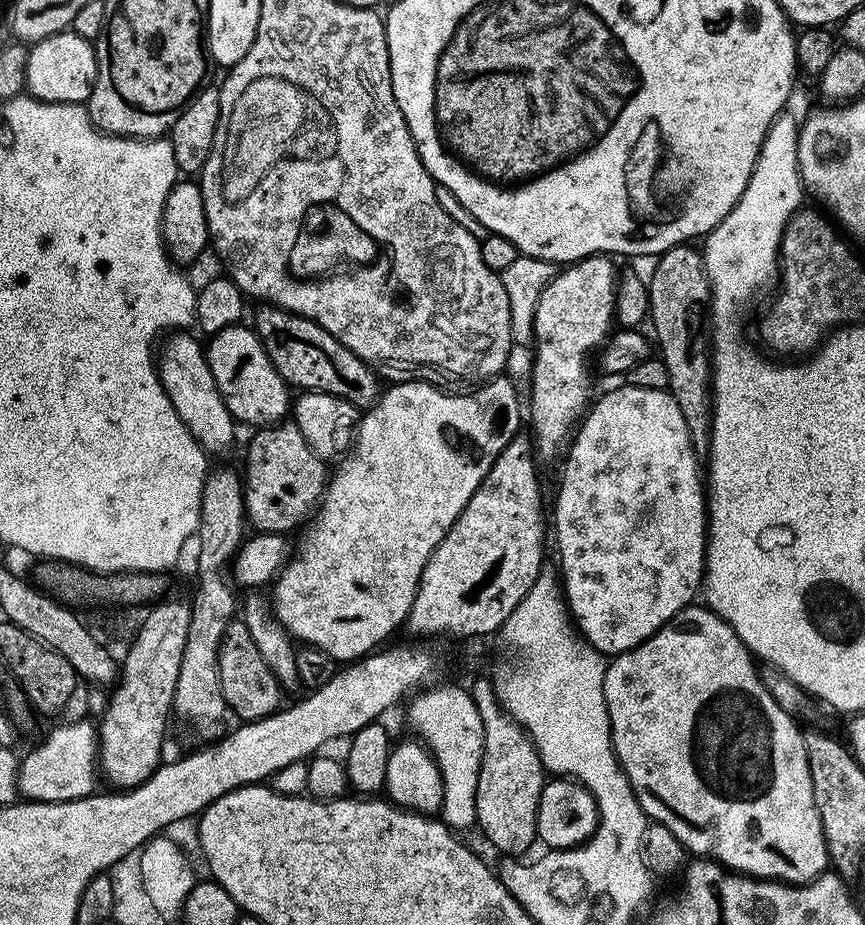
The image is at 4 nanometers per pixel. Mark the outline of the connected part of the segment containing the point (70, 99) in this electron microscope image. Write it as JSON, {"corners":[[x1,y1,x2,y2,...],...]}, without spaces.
{"corners":[[65,30,55,32,53,36,31,45,28,48,24,83,31,95,38,100,44,100,47,104,84,104,96,84,96,50,93,41,80,37,74,31]]}

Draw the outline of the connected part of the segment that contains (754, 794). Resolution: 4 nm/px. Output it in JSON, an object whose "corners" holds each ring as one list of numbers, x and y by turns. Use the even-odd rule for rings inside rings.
{"corners":[[689,606,683,608,669,624,658,629,649,640,642,642,636,648,631,648,625,652,619,652,618,655,611,657,611,659,607,661,604,670,604,692,606,710,609,711,609,726,612,728,612,746,613,750,616,752,616,760,626,774,626,778,630,782,630,786,636,795,636,800,642,806,645,817,647,817,649,821,656,821,662,826,666,826,666,829,670,830,670,833,677,839,677,842,682,844,689,853,696,852,692,854,695,854,700,858,714,860,717,864,723,864,725,868,733,872,739,872,745,876,755,876,757,880,779,880,791,885,808,884,826,871,830,864,830,857,828,855,828,844,824,841,822,822,818,818,818,810,814,806,814,790,812,789,812,783,810,782,809,760,807,758,807,752,804,749,801,727,798,728,796,726,797,721,791,713,786,712,778,702,774,701,774,698,770,695,770,690,766,690,766,686,762,686,757,661,754,659,752,653,749,652,746,645,740,641,736,631,733,630,721,616,716,615,711,608,707,606,701,606,701,608,696,607,697,606],[755,704,764,704,764,724,760,720,752,720,751,712,752,707,754,707]]}

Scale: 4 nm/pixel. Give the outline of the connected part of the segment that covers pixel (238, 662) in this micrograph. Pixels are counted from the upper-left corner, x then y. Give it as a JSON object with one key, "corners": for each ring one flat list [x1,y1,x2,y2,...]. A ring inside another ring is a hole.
{"corners":[[234,618,223,634,219,648,219,681,222,682,225,705,231,711,236,710,241,721,260,720,272,715,283,703,281,684,262,657,243,619]]}

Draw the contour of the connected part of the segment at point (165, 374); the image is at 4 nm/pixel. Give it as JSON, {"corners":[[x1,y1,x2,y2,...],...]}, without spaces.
{"corners":[[176,330,167,337,164,349,158,352,160,381,186,430,200,443,205,453,228,452,236,440,237,421,233,420,214,374,210,374,208,357,202,344,188,330]]}

